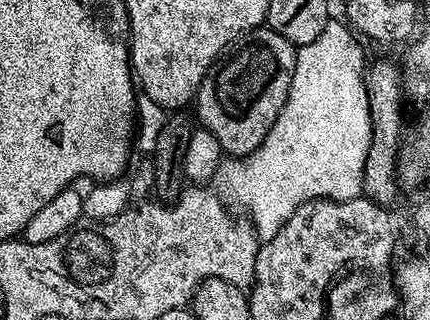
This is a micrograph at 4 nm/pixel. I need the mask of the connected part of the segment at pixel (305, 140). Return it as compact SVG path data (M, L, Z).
M329 21L311 44L298 49L287 104L283 104L283 112L279 112L279 120L275 120L263 144L242 158L226 157L217 170L216 193L226 206L248 217L258 239L273 238L299 207L317 198L349 202L362 197L365 161L373 143L373 113L369 111L369 93L365 87L367 61L364 48L357 43L358 35L341 22Z

